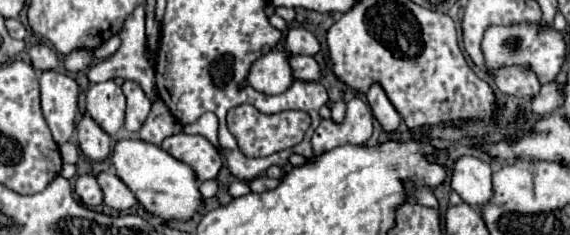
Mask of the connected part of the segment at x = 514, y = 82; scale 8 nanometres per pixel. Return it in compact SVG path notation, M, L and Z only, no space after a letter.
M511 66L511 68L503 68L493 72L495 76L495 84L501 92L513 94L513 96L535 96L541 88L537 76L525 68L519 66Z

